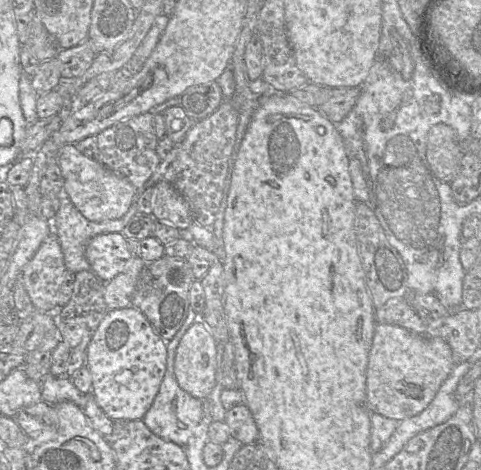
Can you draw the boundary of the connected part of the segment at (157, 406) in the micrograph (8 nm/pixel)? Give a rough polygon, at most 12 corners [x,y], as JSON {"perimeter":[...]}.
{"perimeter":[[190,308],[167,343],[165,375],[142,419],[155,435],[179,446],[203,417],[203,400],[179,386],[177,347],[195,322]]}

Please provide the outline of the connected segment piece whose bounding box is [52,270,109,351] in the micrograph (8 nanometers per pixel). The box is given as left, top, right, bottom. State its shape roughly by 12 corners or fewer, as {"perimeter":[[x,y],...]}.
{"perimeter":[[92,270],[74,274],[69,302],[52,312],[71,349],[87,350],[109,311]]}

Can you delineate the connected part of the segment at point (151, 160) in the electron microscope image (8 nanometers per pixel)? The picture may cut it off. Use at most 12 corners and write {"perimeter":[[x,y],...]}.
{"perimeter":[[152,112],[75,143],[145,186],[161,162]]}

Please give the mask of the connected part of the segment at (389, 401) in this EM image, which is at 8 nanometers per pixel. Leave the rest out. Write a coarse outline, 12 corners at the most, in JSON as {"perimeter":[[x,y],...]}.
{"perimeter":[[376,324],[369,410],[421,413],[455,365],[442,338]]}

